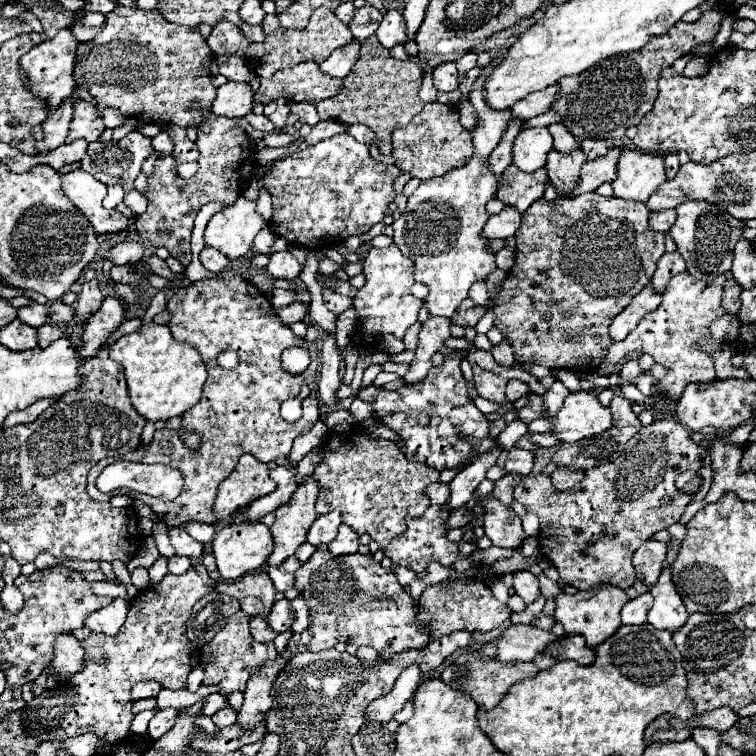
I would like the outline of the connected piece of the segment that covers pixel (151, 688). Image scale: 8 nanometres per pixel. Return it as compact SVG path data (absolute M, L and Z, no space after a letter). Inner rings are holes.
M139 682L133 686L133 700L139 700L139 698L153 698L157 696L161 690L161 684L159 682Z

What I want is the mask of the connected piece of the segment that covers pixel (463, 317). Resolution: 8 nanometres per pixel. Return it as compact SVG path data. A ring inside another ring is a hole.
M467 298L467 300L461 304L461 308L457 308L457 312L453 314L451 322L457 324L457 326L463 326L463 328L475 326L475 324L481 320L483 314L485 314L485 306L477 306L477 304L473 304L471 298Z

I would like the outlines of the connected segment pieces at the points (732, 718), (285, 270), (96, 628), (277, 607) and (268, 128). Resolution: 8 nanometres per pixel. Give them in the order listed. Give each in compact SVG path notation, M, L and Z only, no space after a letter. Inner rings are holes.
M715 708L711 712L705 712L701 716L693 716L687 726L689 728L699 728L699 726L705 726L705 728L713 728L717 732L725 732L729 730L733 724L737 722L737 714L731 710L731 708Z
M285 250L285 252L275 252L269 256L269 264L265 266L267 274L273 278L285 278L285 280L293 280L299 276L301 272L301 264L297 262L297 258Z
M115 598L109 606L93 612L85 620L85 626L91 632L101 632L101 634L115 636L121 630L121 626L125 624L125 616L127 616L127 602L123 598Z
M279 600L273 604L269 616L267 616L267 626L273 632L285 632L291 628L293 624L293 610L291 610L291 602L289 600Z
M249 114L249 116L245 116L247 118L247 122L255 128L255 130L261 130L263 134L269 134L269 132L273 132L275 130L275 126L269 122L269 118L267 116L263 116L263 114Z

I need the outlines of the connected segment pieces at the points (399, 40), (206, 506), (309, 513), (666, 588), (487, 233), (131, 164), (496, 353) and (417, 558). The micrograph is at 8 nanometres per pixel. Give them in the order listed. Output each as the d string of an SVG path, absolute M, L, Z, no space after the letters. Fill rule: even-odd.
M389 10L385 12L379 30L377 30L377 38L385 48L393 48L397 44L405 44L407 42L407 32L405 32L405 20L401 16L401 12L397 10Z
M223 274L219 278L205 278L205 280L199 280L199 282L193 282L189 288L185 290L179 290L167 304L167 310L171 312L171 322L167 324L171 334L179 340L179 342L185 342L189 346L193 346L205 366L207 366L207 382L203 386L203 393L201 400L183 414L183 426L189 428L189 430L199 430L203 434L203 442L201 442L201 448L197 452L189 450L181 440L179 440L179 432L177 430L157 430L155 432L155 438L153 442L147 446L147 448L139 448L131 454L125 454L125 456L119 456L121 460L129 460L129 462L147 462L147 464L155 464L155 462L163 462L167 466L173 466L177 470L181 470L183 478L185 478L185 488L183 492L171 500L171 502L165 502L161 498L153 498L153 496L147 496L147 494L137 494L137 492L131 492L133 498L139 498L143 502L147 502L153 512L157 514L159 520L163 520L167 526L181 526L185 522L191 522L191 520L197 520L197 522L209 522L209 524L215 524L217 518L213 514L213 504L215 504L215 496L217 496L217 488L219 484L233 472L237 460L243 456L243 454L253 454L259 462L273 462L277 456L287 456L289 450L291 450L291 444L297 436L309 432L315 422L319 420L319 400L315 396L307 396L303 400L303 416L299 422L295 424L289 424L281 418L279 414L279 406L281 402L285 402L287 398L295 398L299 396L299 390L301 386L305 384L305 378L313 380L311 374L317 374L317 368L319 368L319 352L317 352L317 346L315 344L309 344L305 342L303 338L297 338L289 326L285 326L277 312L273 310L273 306L269 304L269 298L257 290L257 286L253 286L249 280L241 278L241 276L233 276L233 274ZM291 346L301 346L301 348L307 348L311 352L311 366L307 368L305 374L301 376L291 376L287 374L283 368L281 368L281 354L285 348L291 348ZM225 350L233 350L237 352L239 356L239 364L233 368L233 370L225 370L217 364L217 356Z
M309 476L305 478L305 484L293 492L291 500L275 510L275 522L271 526L275 550L267 560L269 566L281 566L305 542L305 534L317 518L317 492L317 484Z
M663 570L657 584L651 588L651 594L655 598L653 608L649 610L649 624L657 630L677 632L689 618L681 598L677 596L677 590L671 582L671 572Z
M505 206L503 212L491 216L481 232L483 238L489 240L497 240L497 238L509 238L517 232L517 228L521 226L521 214L517 214L517 210Z
M133 130L119 142L115 142L115 140L95 140L95 142L91 142L87 146L85 158L81 160L81 168L85 172L89 172L91 176L95 176L105 186L119 184L119 186L125 188L125 192L131 192L133 190L133 182L135 182L137 174L141 172L141 164L145 162L145 158L151 152L153 152L151 138L143 136L139 130Z
M503 340L499 346L493 346L491 354L493 354L493 358L495 358L495 362L497 362L499 366L511 368L513 362L515 362L515 358L513 358L513 350L509 348L509 344L505 344L505 340Z
M433 482L429 484L425 490L423 490L429 500L431 500L431 506L425 510L420 517L406 516L407 530L397 536L395 540L391 540L391 544L383 550L387 558L391 558L397 566L405 566L409 570L413 570L419 578L427 574L428 562L435 560L447 568L453 568L455 560L461 558L461 550L459 550L459 542L451 542L447 540L447 526L445 526L445 520L449 518L449 510L445 510L443 506L447 504L449 500L449 484L443 484L443 482Z

